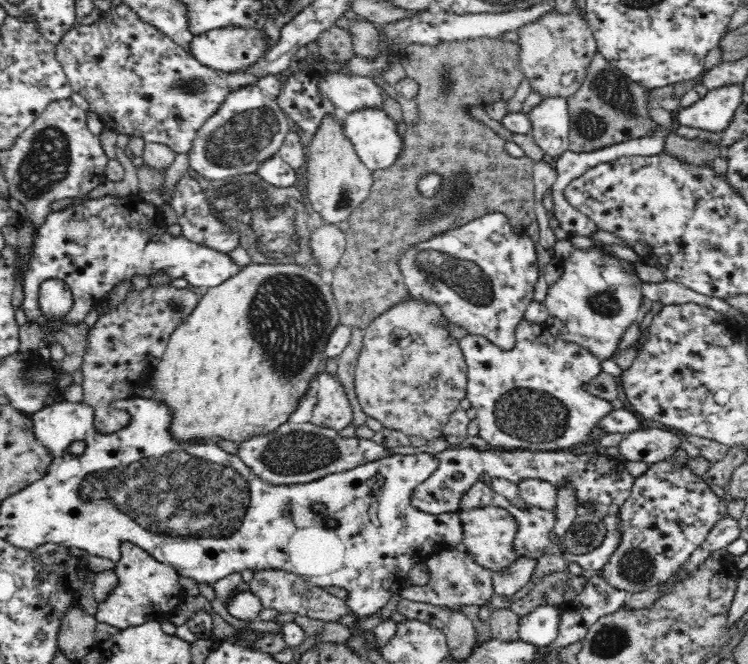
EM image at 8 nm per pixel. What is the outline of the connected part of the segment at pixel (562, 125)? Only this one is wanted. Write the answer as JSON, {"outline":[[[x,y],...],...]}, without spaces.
{"outline":[[[546,97],[527,112],[532,130],[530,137],[553,160],[569,150],[570,115],[564,97]]]}

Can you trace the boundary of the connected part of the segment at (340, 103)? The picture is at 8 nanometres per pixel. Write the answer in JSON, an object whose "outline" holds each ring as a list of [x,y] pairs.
{"outline":[[[329,73],[321,78],[319,91],[340,109],[341,114],[364,108],[382,108],[382,90],[366,76]]]}

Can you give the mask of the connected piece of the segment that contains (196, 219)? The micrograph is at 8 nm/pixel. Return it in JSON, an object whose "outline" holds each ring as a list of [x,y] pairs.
{"outline":[[[186,175],[175,184],[175,188],[176,192],[174,192],[173,199],[169,204],[176,211],[177,222],[182,229],[182,236],[192,242],[206,245],[208,248],[223,253],[232,252],[232,250],[240,247],[240,235],[238,235],[238,231],[234,231],[232,227],[222,223],[220,219],[216,218],[216,215],[210,213],[210,207],[208,207],[204,191],[200,189],[200,184],[196,179],[192,179]]]}

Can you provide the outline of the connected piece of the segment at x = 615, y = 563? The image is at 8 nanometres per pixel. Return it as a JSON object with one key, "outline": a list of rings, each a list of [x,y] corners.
{"outline":[[[678,447],[675,450],[675,453],[670,456],[670,458],[651,464],[642,475],[634,479],[631,493],[625,500],[625,503],[619,509],[619,545],[616,547],[616,550],[614,550],[614,552],[610,555],[608,563],[601,569],[601,577],[610,586],[613,586],[613,588],[617,588],[618,590],[625,590],[629,594],[656,588],[660,583],[666,582],[674,575],[674,572],[678,572],[678,570],[684,565],[684,562],[686,562],[686,560],[689,560],[690,556],[692,556],[692,552],[694,552],[696,548],[700,548],[700,544],[704,544],[704,540],[706,540],[708,532],[710,532],[710,530],[712,530],[712,528],[716,526],[716,522],[720,522],[722,518],[726,518],[726,516],[729,516],[728,508],[726,507],[727,499],[725,499],[722,493],[719,492],[715,487],[711,486],[704,479],[702,479],[700,475],[692,473],[692,470],[690,470],[690,467],[688,467],[688,463],[686,463],[688,462],[688,458],[688,453],[686,453],[684,449],[680,449],[680,447]]]}

